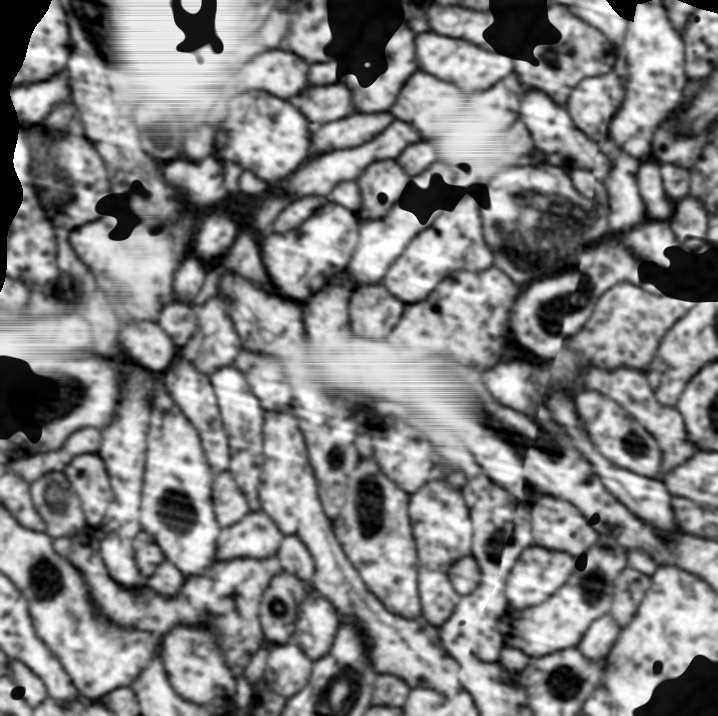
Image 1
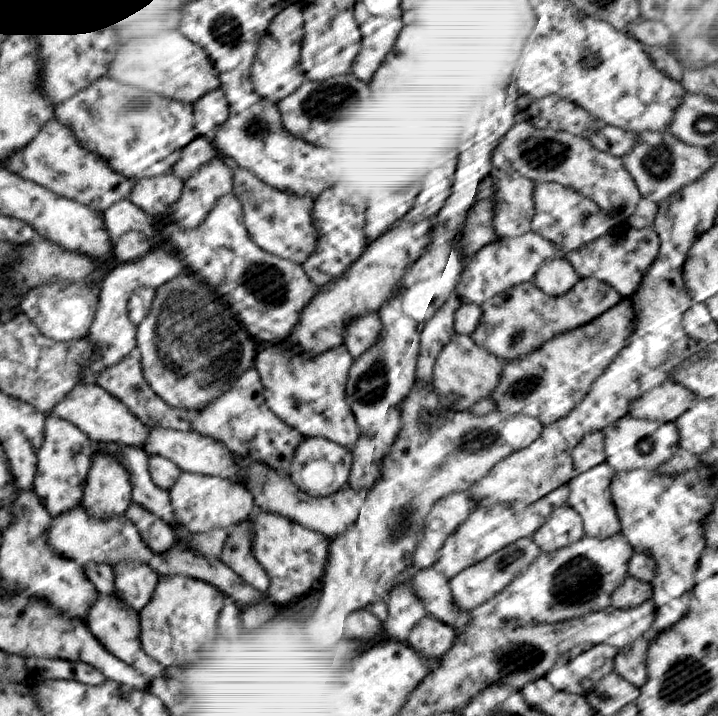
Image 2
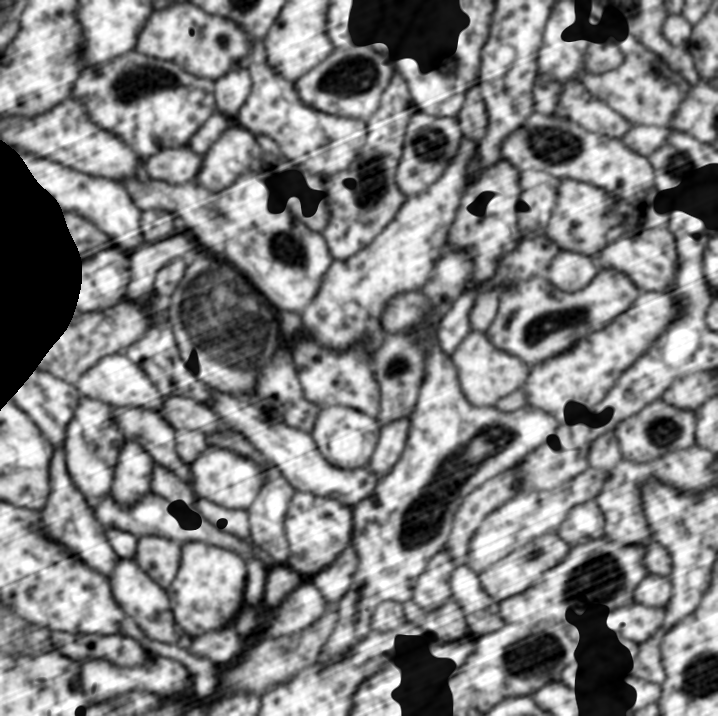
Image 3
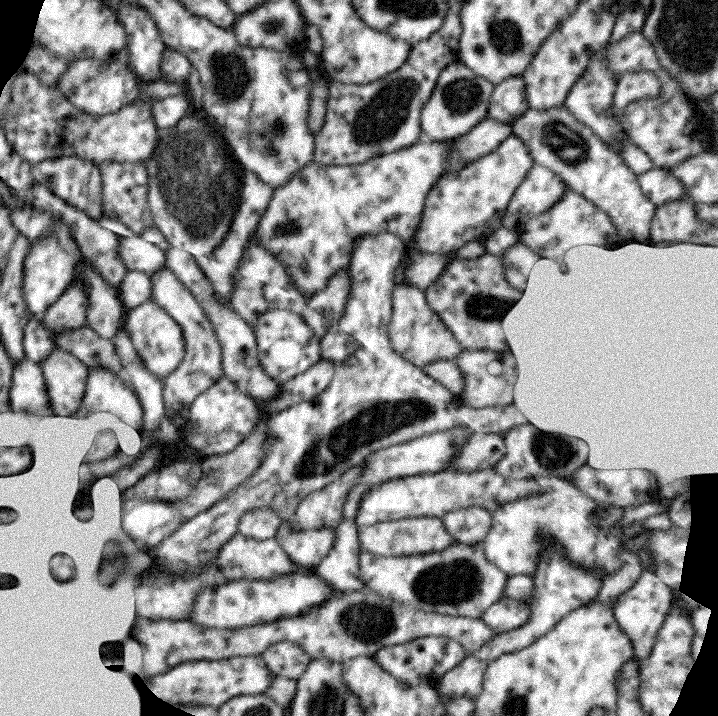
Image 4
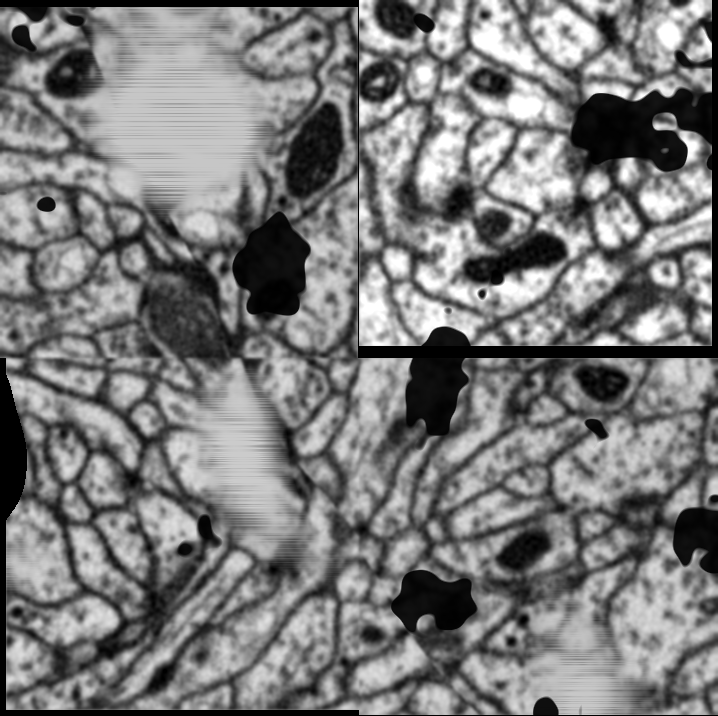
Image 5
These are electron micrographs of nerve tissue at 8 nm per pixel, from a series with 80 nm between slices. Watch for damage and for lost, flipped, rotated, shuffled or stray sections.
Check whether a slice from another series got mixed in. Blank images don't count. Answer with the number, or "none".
none

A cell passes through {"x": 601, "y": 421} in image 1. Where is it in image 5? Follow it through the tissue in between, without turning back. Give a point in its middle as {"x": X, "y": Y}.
{"x": 377, "y": 91}

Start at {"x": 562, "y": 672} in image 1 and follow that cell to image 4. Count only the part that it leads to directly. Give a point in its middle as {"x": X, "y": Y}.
{"x": 675, "y": 221}

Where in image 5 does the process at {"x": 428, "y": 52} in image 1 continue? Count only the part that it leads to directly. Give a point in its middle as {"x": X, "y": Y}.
{"x": 69, "y": 454}

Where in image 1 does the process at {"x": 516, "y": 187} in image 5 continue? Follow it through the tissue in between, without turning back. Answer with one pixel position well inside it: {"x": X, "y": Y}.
{"x": 537, "y": 572}

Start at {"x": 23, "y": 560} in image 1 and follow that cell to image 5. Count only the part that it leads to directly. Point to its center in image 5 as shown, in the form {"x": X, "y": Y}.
{"x": 657, "y": 618}

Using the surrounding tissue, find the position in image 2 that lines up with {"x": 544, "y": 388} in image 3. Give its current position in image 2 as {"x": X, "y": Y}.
{"x": 528, "y": 392}

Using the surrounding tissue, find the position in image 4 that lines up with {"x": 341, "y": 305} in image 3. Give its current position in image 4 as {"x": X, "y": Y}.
{"x": 308, "y": 207}

